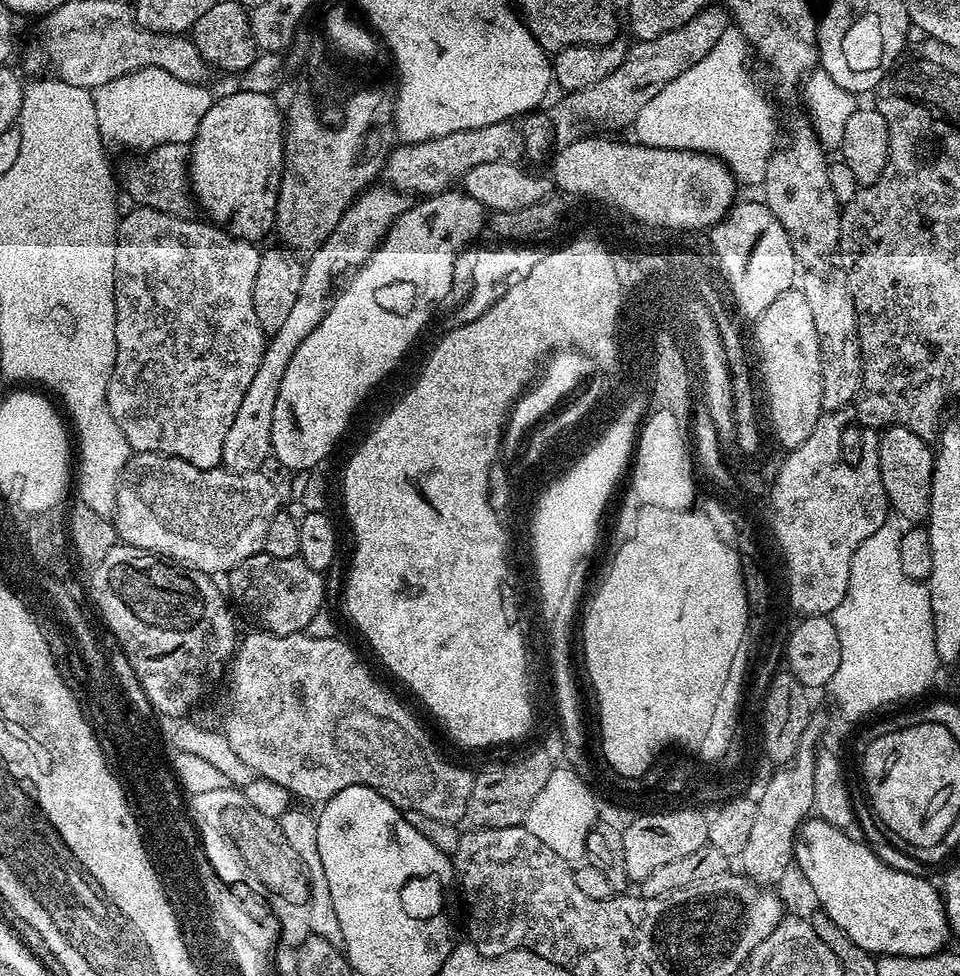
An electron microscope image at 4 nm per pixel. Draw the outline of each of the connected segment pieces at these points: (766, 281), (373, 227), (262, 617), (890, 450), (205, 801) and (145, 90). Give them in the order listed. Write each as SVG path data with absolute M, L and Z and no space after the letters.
M744 202L727 223L716 229L715 244L720 249L724 271L733 282L735 296L739 297L739 305L743 307L741 314L744 316L754 317L757 312L764 312L774 298L797 283L798 261L790 238L782 222L774 218L768 205L763 202Z
M391 186L376 187L361 192L353 200L342 214L338 226L334 226L332 233L307 257L308 262L306 260L303 265L302 286L298 286L298 298L294 298L294 306L286 322L282 322L282 330L275 332L265 343L258 374L254 374L254 379L250 381L250 387L242 397L242 406L238 406L238 414L234 414L230 434L226 434L226 446L222 446L222 464L229 472L259 472L265 467L263 464L270 460L274 402L278 398L282 374L286 374L286 366L290 366L290 358L294 358L298 346L302 346L302 342L320 325L322 318L326 318L337 287L336 279L344 271L347 273L365 264L379 248L384 235L392 229L394 221L410 207L409 197L405 193Z
M263 551L246 558L246 562L238 562L238 566L227 573L226 592L231 603L237 609L245 608L260 623L257 625L263 631L273 632L276 636L289 636L304 632L314 614L325 607L324 579L321 573L310 570L310 566L306 566L299 556L274 558Z
M905 428L883 429L880 436L882 486L888 495L889 509L901 521L927 521L930 498L932 497L932 471L935 465L933 445L927 440L918 438L918 434L914 434L914 430L906 430Z
M225 786L206 793L194 793L186 804L191 821L199 833L199 840L204 847L206 858L217 871L219 878L233 886L245 884L256 896L265 900L267 911L276 916L279 924L279 943L296 950L300 944L312 935L310 930L310 882L302 858L286 842L279 823L275 819L259 813L250 804L247 794L236 786Z
M157 67L140 68L106 82L93 91L101 137L141 152L158 145L191 143L214 99L206 89L205 85L184 82Z

